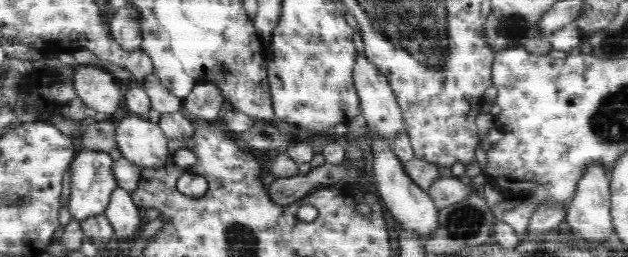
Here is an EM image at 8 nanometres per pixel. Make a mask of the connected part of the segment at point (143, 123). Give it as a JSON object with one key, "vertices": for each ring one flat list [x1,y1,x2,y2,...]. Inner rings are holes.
{"vertices":[[130,115,116,124,116,146,122,157,141,168,162,168,171,159,169,139,159,124]]}

